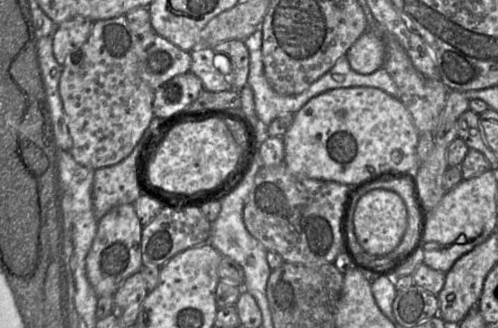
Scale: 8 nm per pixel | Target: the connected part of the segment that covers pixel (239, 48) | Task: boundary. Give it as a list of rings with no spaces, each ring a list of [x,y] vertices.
[[[231,39],[218,43],[213,47],[218,54],[226,55],[230,59],[230,73],[225,75],[233,89],[240,91],[247,85],[250,56],[248,48],[242,40]]]

